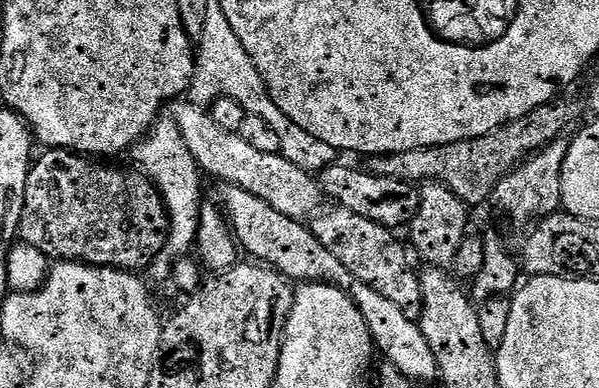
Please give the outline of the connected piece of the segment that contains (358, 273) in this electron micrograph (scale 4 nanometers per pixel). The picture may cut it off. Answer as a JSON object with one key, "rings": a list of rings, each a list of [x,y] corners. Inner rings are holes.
{"rings":[[[339,207],[330,208],[332,209],[328,211],[326,209],[321,210],[311,218],[308,226],[314,237],[330,251],[333,257],[342,263],[342,267],[346,267],[360,282],[366,283],[372,290],[378,292],[378,295],[383,295],[385,299],[388,299],[390,303],[409,316],[412,317],[419,314],[420,308],[423,305],[420,278],[416,271],[413,272],[407,268],[407,248],[402,243],[402,246],[400,245],[399,241],[393,236],[395,234],[389,228],[376,224],[369,219],[364,219],[364,217],[352,213],[350,210]]]}

